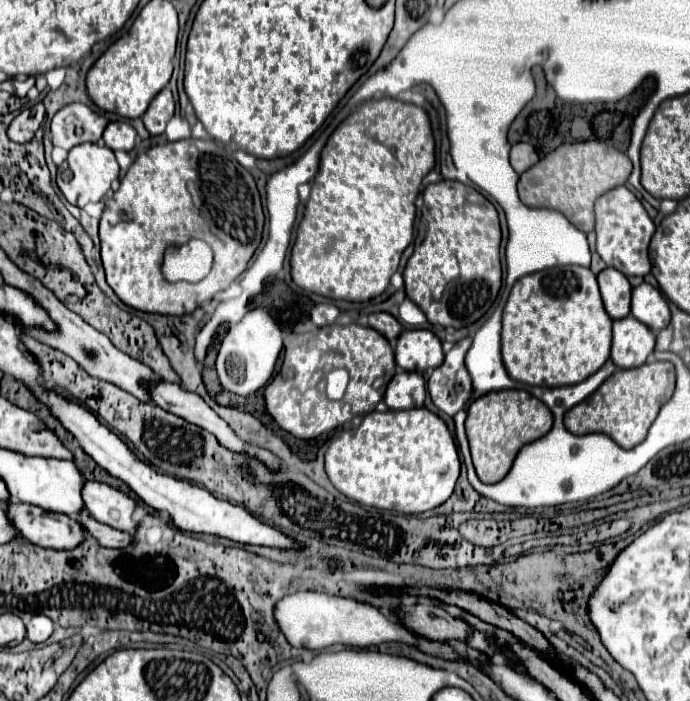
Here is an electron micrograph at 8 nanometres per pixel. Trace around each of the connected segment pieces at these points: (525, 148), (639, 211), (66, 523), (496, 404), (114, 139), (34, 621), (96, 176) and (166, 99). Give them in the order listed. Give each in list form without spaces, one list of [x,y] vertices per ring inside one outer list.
[[[518,143],[512,147],[510,163],[516,173],[524,173],[528,167],[532,167],[538,161],[538,153],[530,143]]]
[[[616,187],[604,193],[596,201],[596,249],[608,267],[618,269],[626,277],[630,275],[648,275],[650,259],[648,245],[656,231],[654,221],[648,217],[644,205],[636,199],[636,195],[628,187]]]
[[[8,501],[6,513],[12,517],[16,531],[34,545],[50,549],[74,549],[84,539],[82,525],[62,513],[48,513],[36,505],[14,501]]]
[[[494,391],[476,399],[468,407],[466,435],[470,441],[470,453],[476,473],[482,483],[498,483],[504,479],[512,467],[518,451],[552,429],[554,417],[550,409],[526,391]]]
[[[114,121],[104,129],[102,139],[112,151],[118,151],[118,149],[130,151],[136,141],[136,129],[132,125],[128,125],[126,121]]]
[[[34,615],[30,619],[30,623],[26,625],[28,629],[28,639],[36,645],[48,641],[48,637],[54,633],[54,623],[50,617],[44,617],[44,615]]]
[[[82,143],[74,147],[68,159],[58,167],[56,183],[68,203],[76,207],[86,207],[92,201],[94,203],[100,201],[110,191],[112,181],[118,179],[118,173],[120,173],[120,165],[108,147],[98,145],[98,143]]]
[[[166,87],[154,97],[154,101],[150,103],[142,121],[144,121],[146,129],[150,131],[150,135],[162,135],[166,129],[166,123],[172,119],[172,115],[174,115],[174,99],[172,99],[172,91]]]

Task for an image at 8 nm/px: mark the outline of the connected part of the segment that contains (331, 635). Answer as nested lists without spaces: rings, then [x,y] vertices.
[[[298,591],[288,597],[282,597],[278,605],[274,607],[274,619],[278,629],[282,629],[284,637],[292,647],[304,647],[304,649],[324,649],[336,643],[350,645],[350,647],[376,647],[380,643],[406,643],[410,647],[416,647],[418,651],[438,657],[444,661],[460,661],[462,657],[448,645],[440,641],[428,641],[414,637],[408,633],[404,627],[388,621],[374,605],[358,601],[352,603],[348,597],[330,597],[326,593],[316,593],[316,591]]]

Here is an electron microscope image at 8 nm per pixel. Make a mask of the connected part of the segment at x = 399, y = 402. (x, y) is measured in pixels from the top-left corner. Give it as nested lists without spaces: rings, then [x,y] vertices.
[[[402,371],[396,373],[388,383],[384,403],[388,405],[388,409],[396,409],[396,411],[414,409],[424,405],[424,397],[426,397],[424,379],[414,371]]]

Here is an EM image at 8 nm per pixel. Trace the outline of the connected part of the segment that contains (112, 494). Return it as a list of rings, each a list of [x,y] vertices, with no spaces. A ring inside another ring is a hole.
[[[86,481],[82,497],[86,509],[96,521],[128,533],[136,529],[138,523],[132,521],[132,511],[136,509],[136,501],[130,499],[128,495],[98,481]]]

